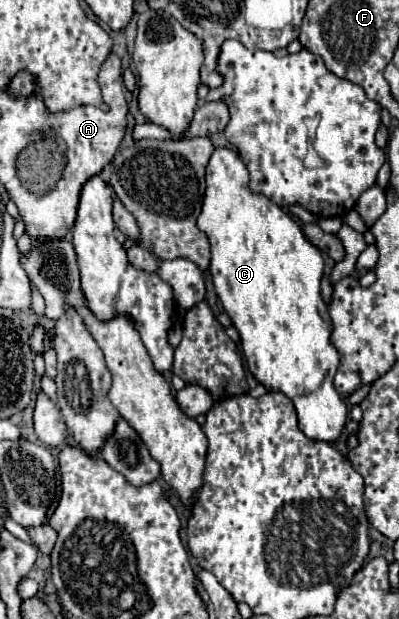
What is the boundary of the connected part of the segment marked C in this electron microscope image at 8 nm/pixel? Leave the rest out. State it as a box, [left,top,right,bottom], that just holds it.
[197,147,349,441]

